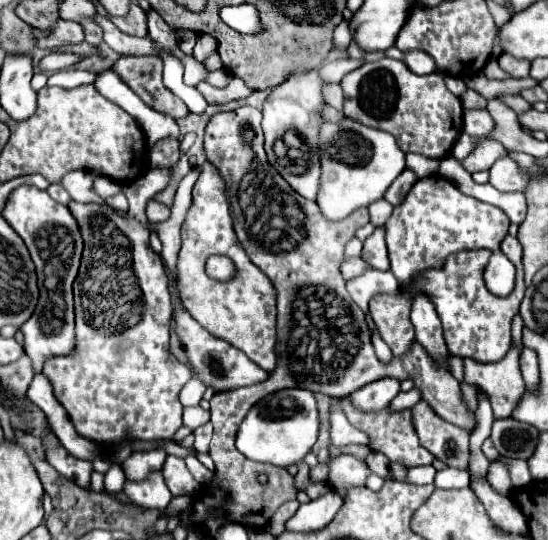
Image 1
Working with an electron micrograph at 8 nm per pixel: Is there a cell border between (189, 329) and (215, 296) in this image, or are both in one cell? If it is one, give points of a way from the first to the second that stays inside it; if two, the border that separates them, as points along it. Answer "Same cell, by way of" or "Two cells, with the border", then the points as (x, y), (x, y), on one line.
Two cells, with the border (180, 305), (185, 307), (185, 310), (205, 330), (208, 330), (217, 338), (230, 342), (233, 346), (236, 346), (236, 349), (242, 350), (261, 368)

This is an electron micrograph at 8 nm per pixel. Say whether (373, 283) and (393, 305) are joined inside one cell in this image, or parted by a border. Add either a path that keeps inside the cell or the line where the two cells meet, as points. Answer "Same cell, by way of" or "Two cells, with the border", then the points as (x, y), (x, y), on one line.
Two cells, with the border (368, 314), (369, 302), (375, 296), (378, 296), (379, 294), (388, 294), (391, 296), (396, 296), (398, 295), (398, 293), (401, 292)

